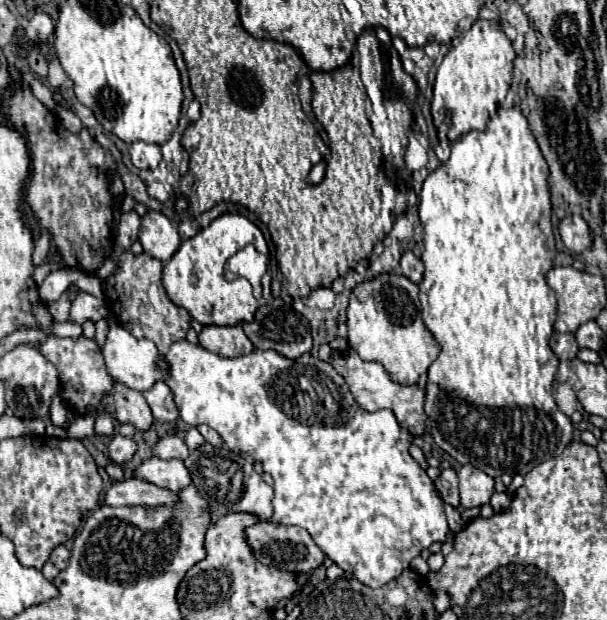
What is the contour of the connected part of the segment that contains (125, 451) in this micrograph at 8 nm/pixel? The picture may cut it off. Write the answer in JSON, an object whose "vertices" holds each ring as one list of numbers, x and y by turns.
{"vertices":[[114,433,114,435,110,437,108,455,110,455,110,459,112,459,114,463,118,463,118,465,130,461,132,455,136,453,136,449,138,449,138,445,136,445,136,441,134,441,132,437,124,437,124,435,120,435,120,433]]}

